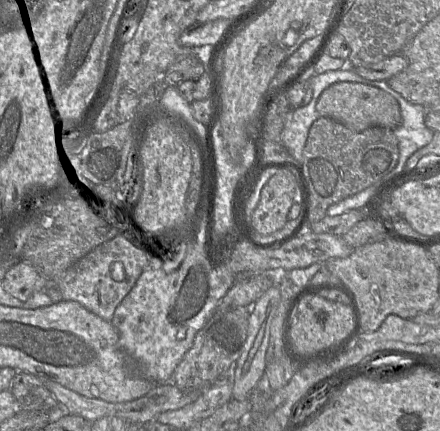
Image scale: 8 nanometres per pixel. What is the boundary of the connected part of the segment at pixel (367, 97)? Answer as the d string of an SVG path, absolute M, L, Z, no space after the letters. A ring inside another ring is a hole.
M337 82L326 88L320 95L316 110L320 116L336 120L353 131L363 131L371 127L395 129L402 123L397 100L386 91L357 82Z

